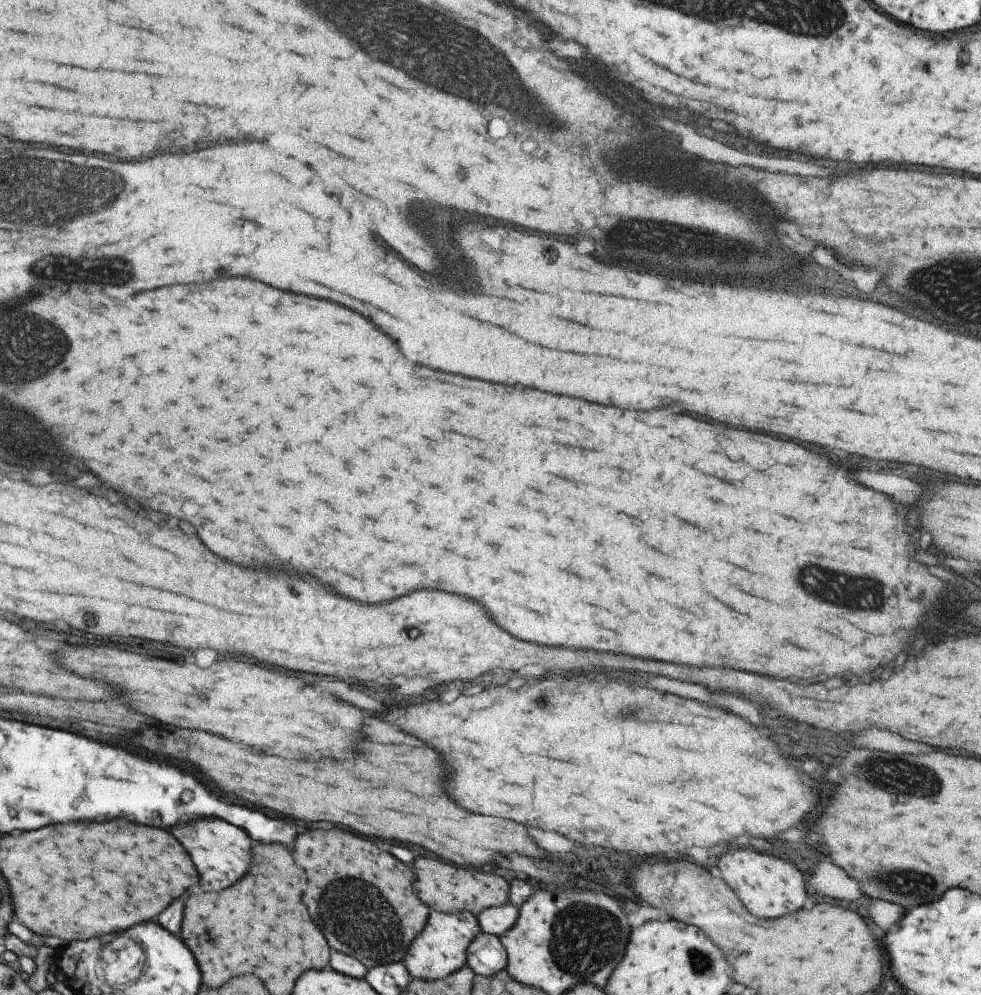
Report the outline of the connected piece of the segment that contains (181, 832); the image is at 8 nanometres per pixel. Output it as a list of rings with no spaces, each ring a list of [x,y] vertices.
[[[197,820],[197,822],[189,822],[183,826],[175,826],[171,828],[171,834],[175,836],[177,842],[181,842],[181,846],[187,850],[191,862],[195,864],[195,870],[199,872],[199,886],[201,890],[223,890],[229,884],[237,882],[239,878],[243,878],[243,874],[247,874],[249,866],[251,866],[251,848],[253,848],[253,840],[241,830],[235,828],[227,822],[221,820]]]

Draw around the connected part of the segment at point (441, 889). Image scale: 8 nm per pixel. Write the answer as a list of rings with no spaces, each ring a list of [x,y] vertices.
[[[427,856],[415,858],[413,870],[415,870],[415,878],[417,878],[413,882],[413,890],[415,890],[417,898],[423,904],[427,904],[429,909],[437,910],[437,912],[451,914],[465,911],[475,915],[479,914],[479,910],[485,910],[489,906],[503,906],[508,902],[509,883],[501,876],[495,876],[493,872],[481,870],[475,872],[467,866],[457,868],[453,864],[443,864],[443,860],[437,862],[437,858],[427,858]]]

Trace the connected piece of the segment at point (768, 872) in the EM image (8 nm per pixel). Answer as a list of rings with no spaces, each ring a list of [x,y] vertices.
[[[733,848],[721,854],[717,868],[723,882],[733,890],[733,894],[737,894],[743,908],[757,918],[779,918],[803,908],[807,896],[805,882],[801,872],[793,864],[787,864],[773,856],[763,856],[747,848]]]

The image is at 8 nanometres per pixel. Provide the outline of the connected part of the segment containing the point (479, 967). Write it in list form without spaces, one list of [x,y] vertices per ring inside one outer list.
[[[480,931],[465,950],[465,964],[475,975],[489,977],[505,968],[507,954],[499,939]]]

